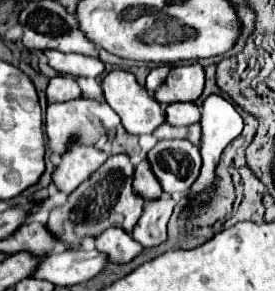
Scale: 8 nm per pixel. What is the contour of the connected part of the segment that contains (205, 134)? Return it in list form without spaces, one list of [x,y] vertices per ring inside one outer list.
[[[211,94],[211,96],[203,102],[203,106],[201,106],[201,144],[199,144],[201,156],[203,156],[203,166],[201,166],[199,178],[195,180],[195,184],[193,184],[193,186],[189,188],[189,192],[187,192],[187,198],[189,198],[189,200],[195,200],[195,198],[199,198],[205,190],[213,190],[213,188],[215,188],[215,180],[217,180],[215,168],[217,168],[217,164],[219,164],[221,152],[225,150],[225,146],[227,146],[233,138],[237,138],[237,136],[241,134],[241,130],[243,130],[243,118],[239,116],[239,112],[235,110],[235,106],[233,106],[227,98],[221,98],[221,96]]]

